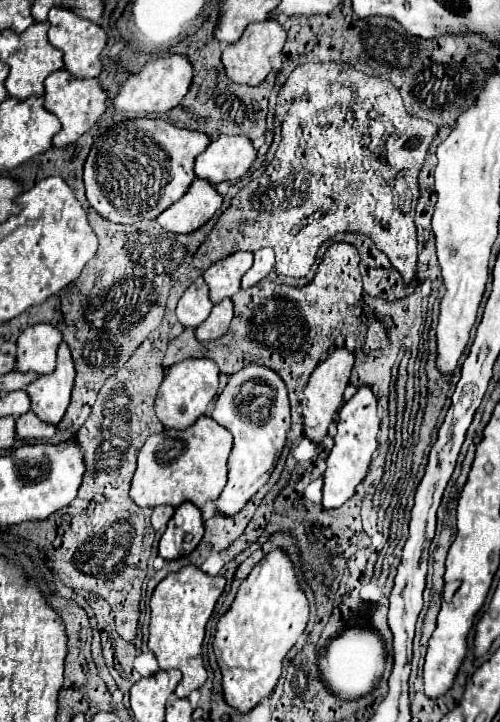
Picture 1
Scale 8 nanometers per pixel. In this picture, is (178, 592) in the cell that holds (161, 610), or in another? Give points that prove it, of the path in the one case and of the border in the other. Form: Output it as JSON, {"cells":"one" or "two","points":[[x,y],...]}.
{"cells":"one","points":[[168,600]]}

